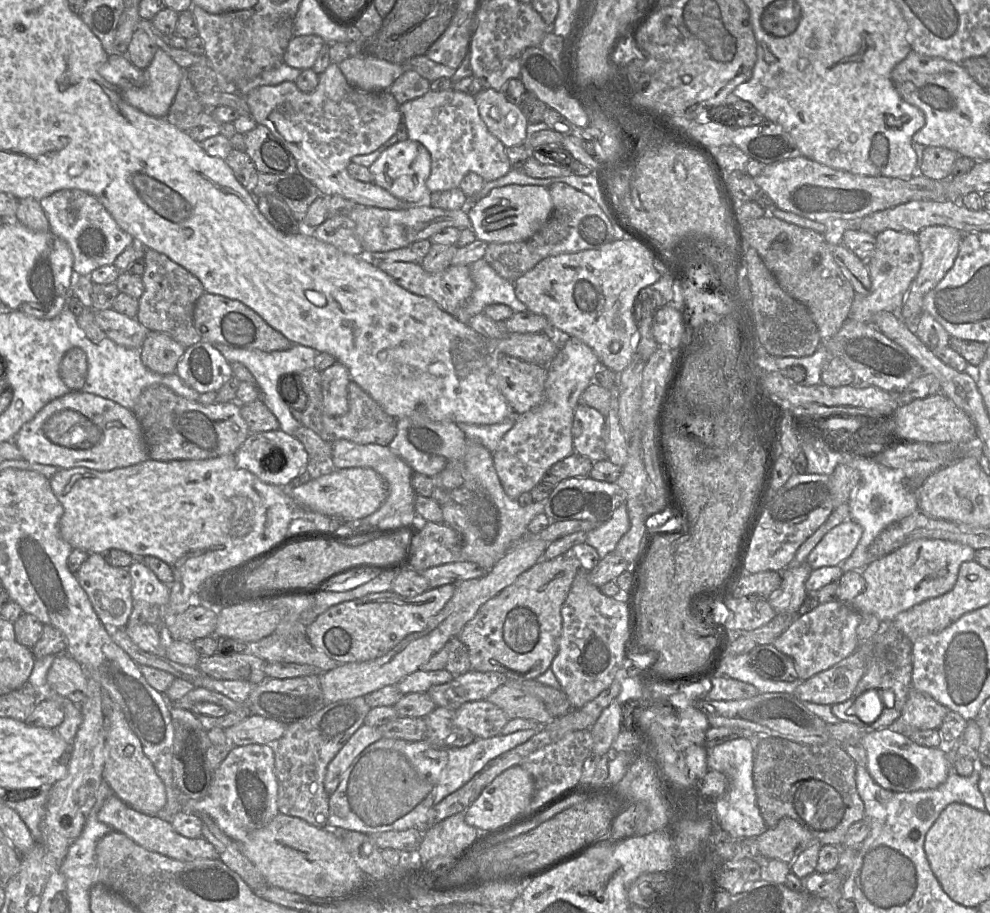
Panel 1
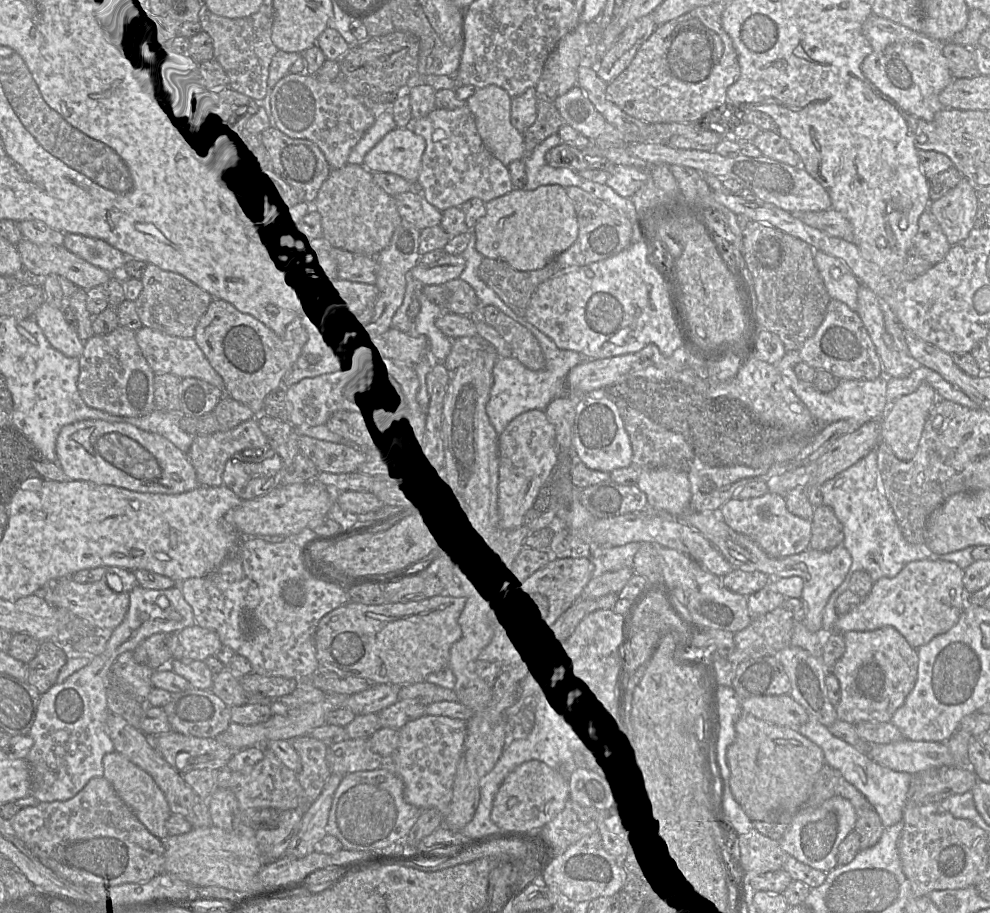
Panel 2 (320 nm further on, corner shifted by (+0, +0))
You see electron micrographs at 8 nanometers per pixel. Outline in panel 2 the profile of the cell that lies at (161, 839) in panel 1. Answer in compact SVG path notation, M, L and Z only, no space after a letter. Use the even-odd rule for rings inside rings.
M103 776L91 778L82 790L69 800L42 802L21 809L10 820L10 825L15 835L41 863L76 887L112 887L125 883L142 883L149 881L163 869L163 841L147 830Z

